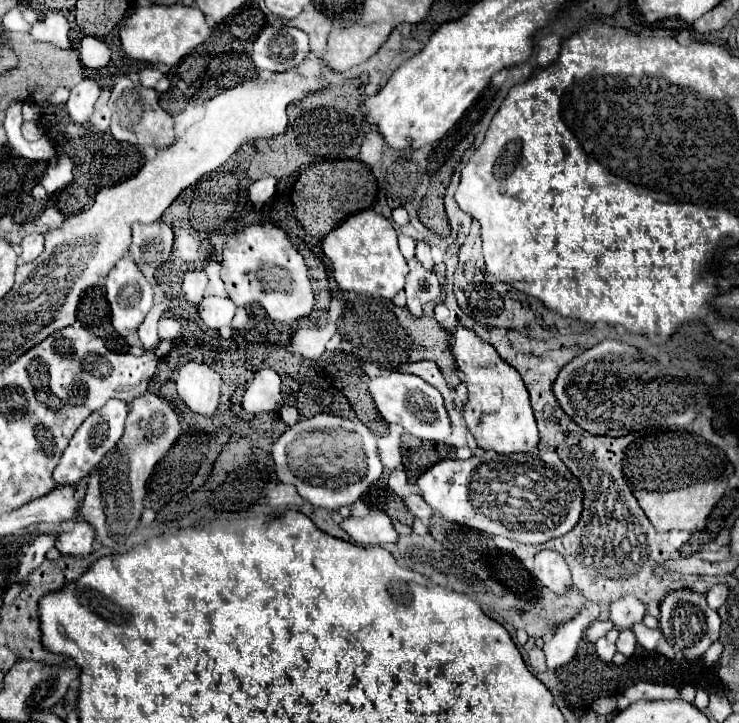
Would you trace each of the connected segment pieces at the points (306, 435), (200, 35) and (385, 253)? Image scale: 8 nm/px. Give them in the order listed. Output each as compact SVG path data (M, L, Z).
M316 412L308 418L304 416L296 426L288 428L274 444L272 458L280 482L294 484L306 502L326 510L354 504L382 474L376 434L358 420L346 420L326 412Z
M146 6L138 8L120 28L122 50L134 58L148 64L164 64L168 68L176 68L198 46L210 36L206 34L206 18L194 6Z
M372 210L358 212L334 228L334 232L322 240L322 249L330 262L333 278L346 292L392 300L404 288L408 266L398 250L396 232L386 218Z

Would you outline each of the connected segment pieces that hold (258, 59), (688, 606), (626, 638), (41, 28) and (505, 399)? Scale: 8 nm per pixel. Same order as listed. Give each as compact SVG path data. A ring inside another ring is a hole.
M266 26L254 40L248 58L258 68L286 70L288 62L302 62L310 52L308 34L292 26ZM288 30L288 36L284 34Z
M674 590L660 604L660 630L664 638L668 636L678 654L682 654L686 660L696 660L718 640L720 620L718 612L708 608L704 594L696 594L692 590Z
M622 630L618 640L616 640L616 648L618 652L622 652L626 658L630 658L634 654L634 648L636 648L636 636L632 630Z
M52 12L43 20L38 20L28 32L38 42L50 42L65 50L71 50L72 45L68 37L68 20L60 12Z
M456 326L452 334L452 352L456 356L462 382L468 386L468 402L464 406L464 420L482 450L496 454L538 454L538 428L528 400L528 390L520 374L506 364L496 350L482 342L472 330Z

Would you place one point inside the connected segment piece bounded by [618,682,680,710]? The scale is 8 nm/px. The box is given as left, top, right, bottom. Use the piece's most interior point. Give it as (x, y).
(643, 690)

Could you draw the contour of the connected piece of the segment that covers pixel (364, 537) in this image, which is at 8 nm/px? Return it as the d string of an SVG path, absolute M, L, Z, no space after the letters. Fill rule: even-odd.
M372 512L364 518L348 518L340 524L360 546L398 544L398 532L386 512Z

